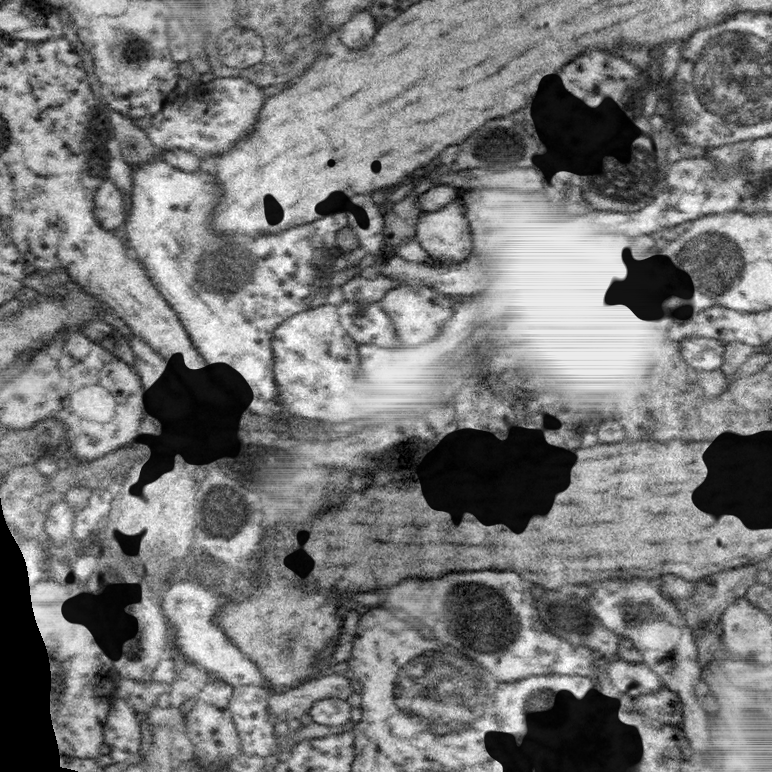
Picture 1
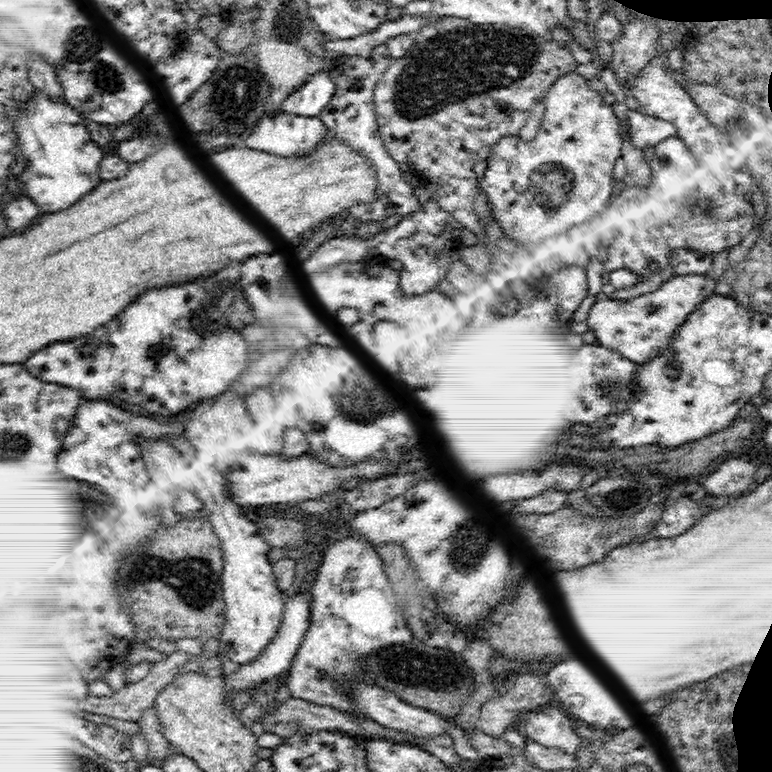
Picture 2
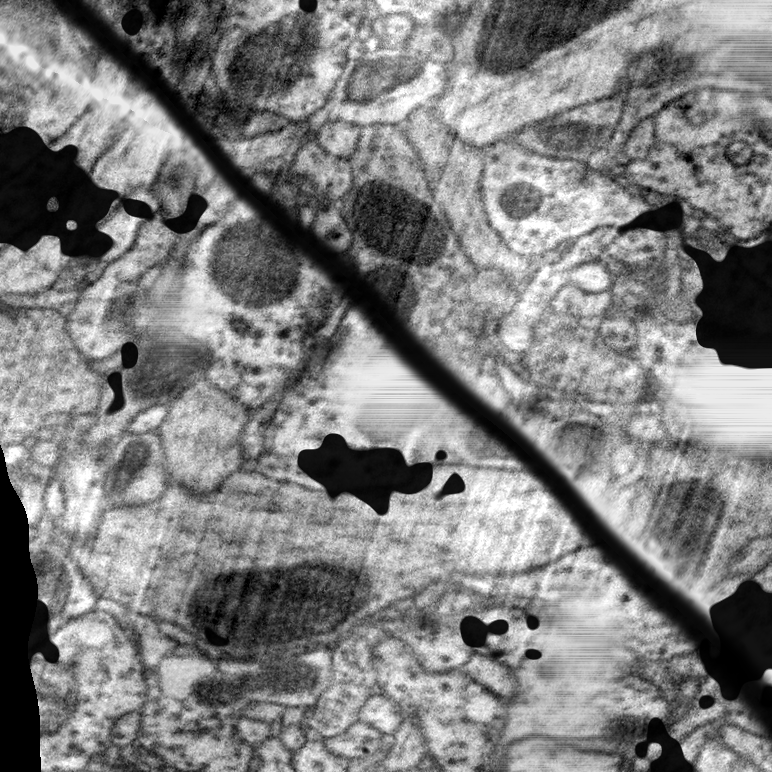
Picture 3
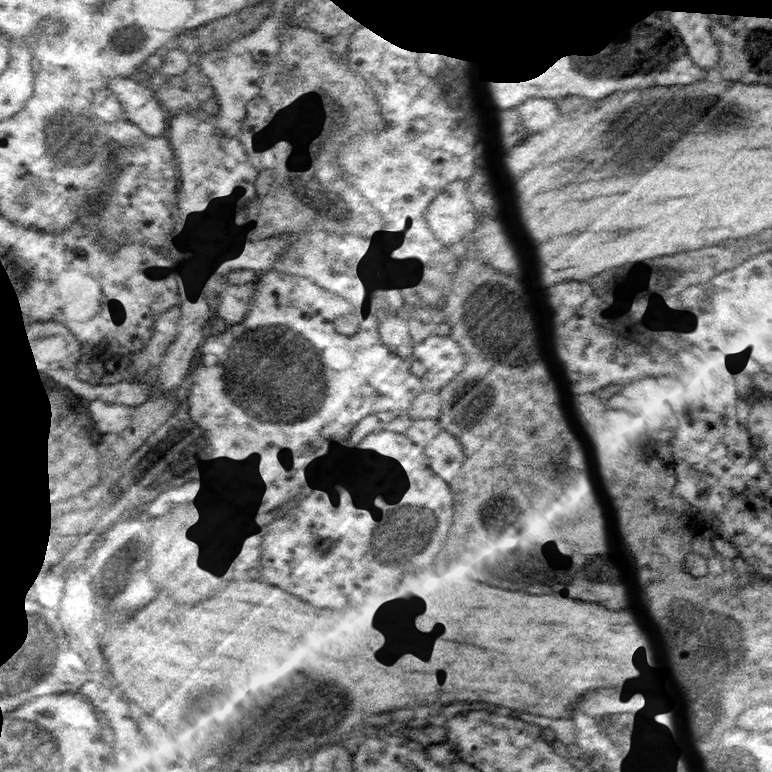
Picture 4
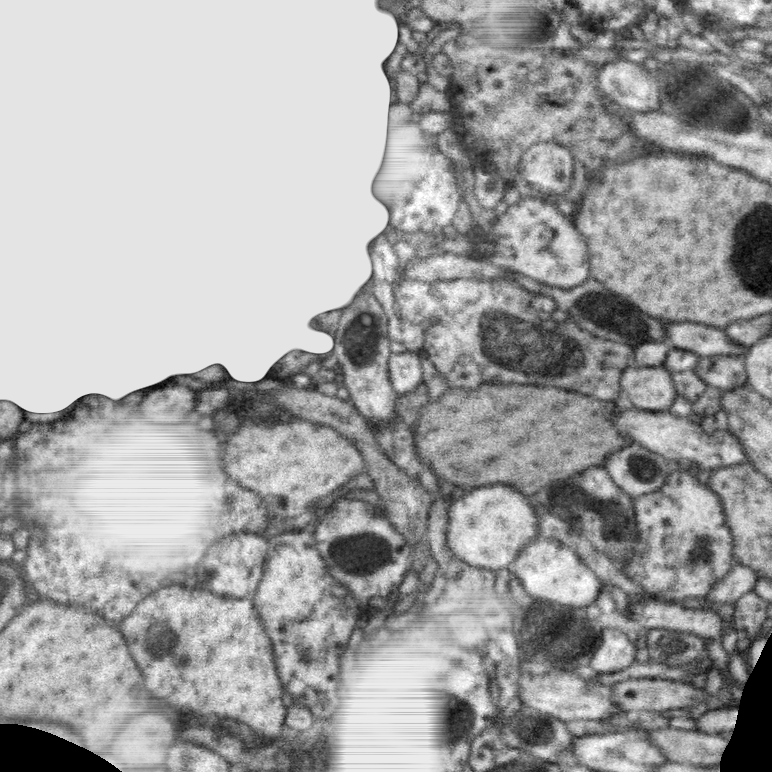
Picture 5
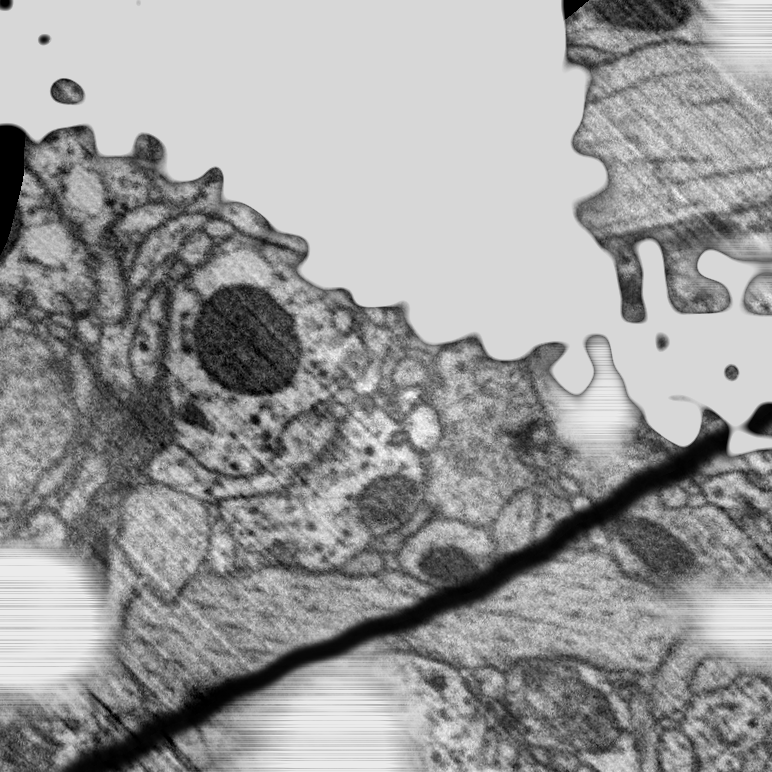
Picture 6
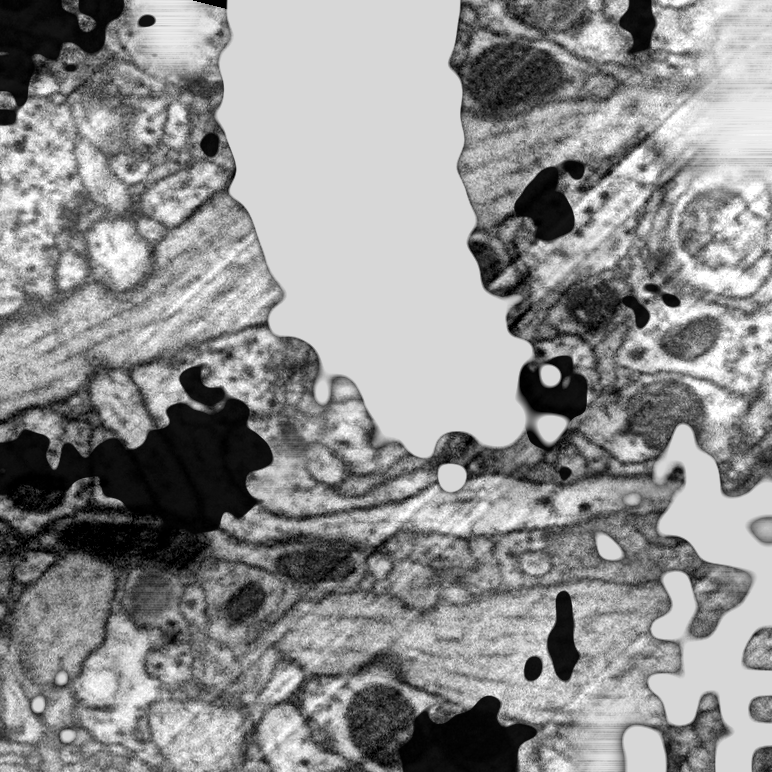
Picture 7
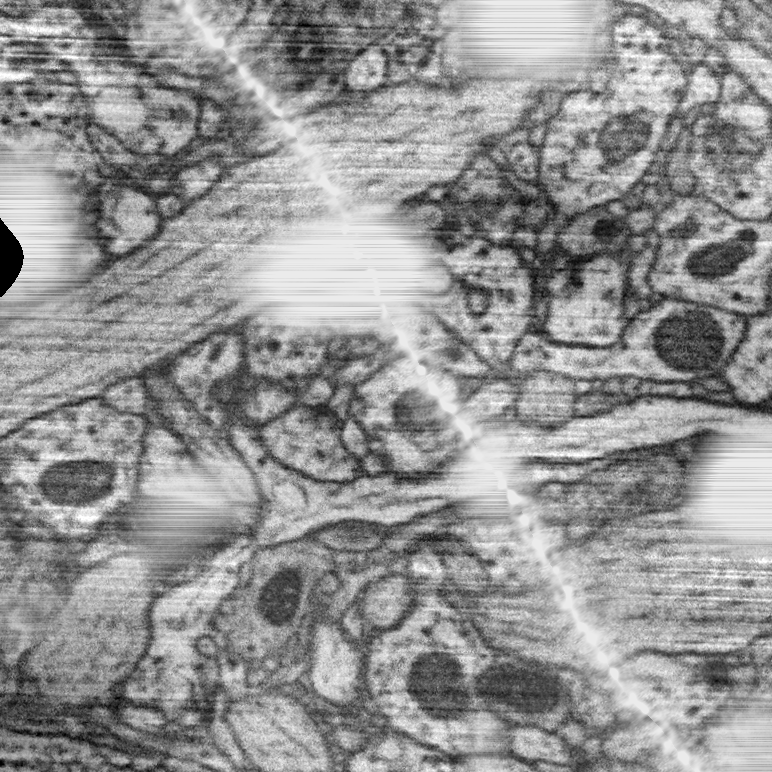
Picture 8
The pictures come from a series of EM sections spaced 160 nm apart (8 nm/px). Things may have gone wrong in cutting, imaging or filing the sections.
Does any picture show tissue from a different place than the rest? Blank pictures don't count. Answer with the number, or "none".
5

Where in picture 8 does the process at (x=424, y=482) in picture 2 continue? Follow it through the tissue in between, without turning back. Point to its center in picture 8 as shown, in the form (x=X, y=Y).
(x=519, y=559)

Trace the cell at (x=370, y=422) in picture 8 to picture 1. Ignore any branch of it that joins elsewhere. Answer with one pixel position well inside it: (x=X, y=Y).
(x=419, y=314)

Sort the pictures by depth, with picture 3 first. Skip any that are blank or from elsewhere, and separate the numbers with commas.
3, 4, 6, 1, 7, 8, 2

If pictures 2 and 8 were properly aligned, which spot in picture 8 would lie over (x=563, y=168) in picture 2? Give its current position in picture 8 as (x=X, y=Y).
(x=635, y=119)

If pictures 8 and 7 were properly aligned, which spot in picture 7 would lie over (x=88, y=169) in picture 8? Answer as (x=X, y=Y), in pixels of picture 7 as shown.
(x=69, y=182)

